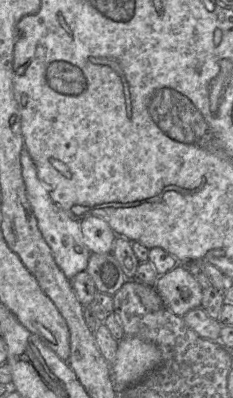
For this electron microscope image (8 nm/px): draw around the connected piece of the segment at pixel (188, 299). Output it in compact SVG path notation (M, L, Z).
M178 263L171 270L159 275L154 288L163 305L175 315L182 317L189 310L201 306L203 288L186 264Z

